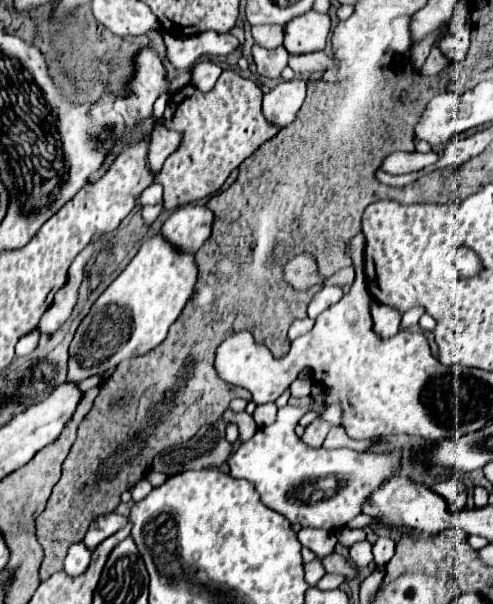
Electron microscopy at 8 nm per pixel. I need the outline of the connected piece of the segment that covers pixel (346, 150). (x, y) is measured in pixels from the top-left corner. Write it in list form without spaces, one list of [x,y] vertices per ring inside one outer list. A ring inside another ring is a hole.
[[[322,79],[308,81],[308,95],[294,123],[286,125],[274,139],[252,153],[238,167],[240,173],[234,185],[222,193],[216,193],[208,201],[208,207],[214,211],[214,227],[210,239],[196,253],[200,271],[196,285],[204,289],[198,291],[196,287],[194,299],[188,301],[182,315],[174,321],[162,345],[142,357],[134,357],[134,361],[122,361],[116,367],[108,381],[104,381],[92,411],[80,423],[78,439],[64,461],[62,477],[50,495],[46,511],[36,519],[36,535],[46,553],[40,567],[42,581],[62,571],[68,547],[84,539],[88,525],[98,515],[112,513],[120,505],[120,495],[132,489],[134,483],[144,477],[144,471],[150,471],[154,455],[170,445],[188,441],[204,423],[220,419],[234,397],[244,397],[250,401],[250,393],[246,389],[222,381],[214,369],[214,353],[230,333],[240,329],[250,331],[254,339],[266,345],[274,357],[284,357],[288,353],[288,327],[292,321],[306,317],[306,307],[322,285],[296,291],[284,283],[282,265],[268,265],[274,247],[278,243],[284,247],[284,261],[300,253],[310,253],[316,257],[320,273],[334,273],[340,269],[338,263],[352,263],[352,257],[348,255],[348,241],[360,233],[360,217],[370,203],[376,199],[390,198],[406,204],[406,193],[402,195],[402,191],[394,191],[404,187],[392,188],[376,179],[376,169],[386,155],[394,151],[414,151],[414,125],[418,123],[416,111],[398,101],[400,93],[402,87],[392,87],[384,89],[382,95],[368,95],[368,99],[362,101],[360,111],[354,111],[354,79],[344,79],[338,83],[326,83]],[[120,397],[128,401],[114,405]]]

